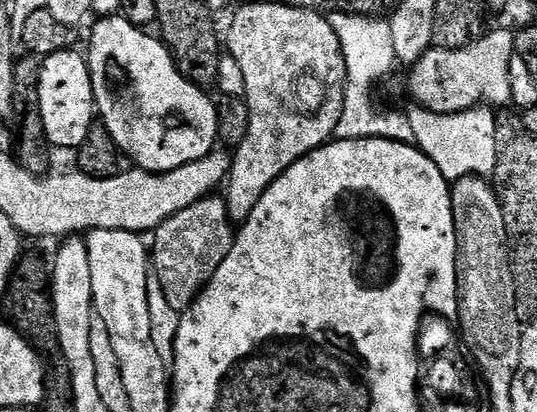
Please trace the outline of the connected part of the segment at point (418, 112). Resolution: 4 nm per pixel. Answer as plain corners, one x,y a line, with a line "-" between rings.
415,104
412,110
406,111
409,120
409,128
413,128
413,136
415,137
414,145
422,150
425,156
429,156
429,160
433,160
433,164
437,164
437,168
441,172
441,176
446,178
448,183
455,183
462,178
470,178
472,176
491,176
495,173
495,165
497,164
497,118
491,114
479,114
480,112
468,112
466,114
434,114
431,110

